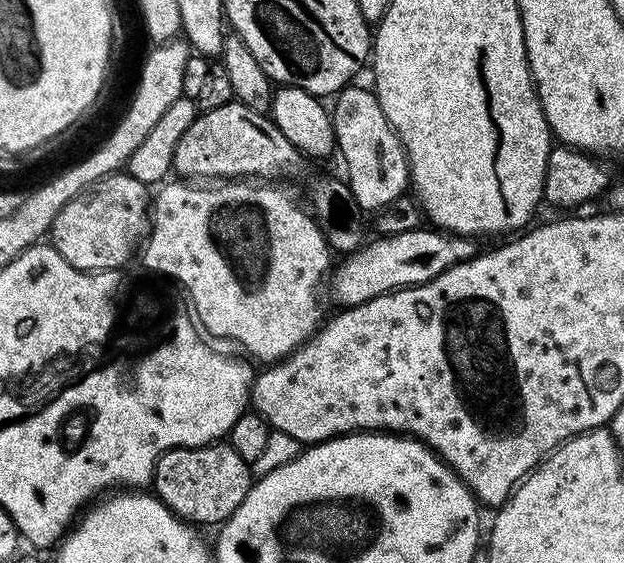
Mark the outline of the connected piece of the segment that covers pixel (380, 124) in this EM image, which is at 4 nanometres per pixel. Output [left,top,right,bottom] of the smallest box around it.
[330,85,411,213]

